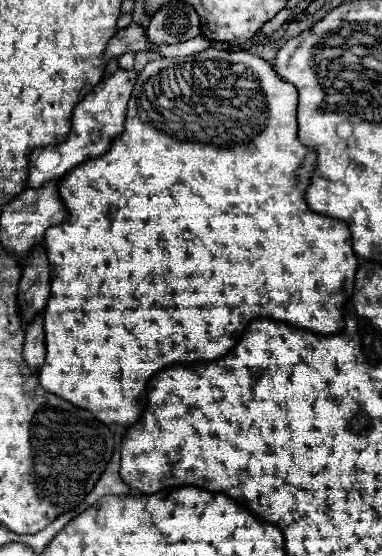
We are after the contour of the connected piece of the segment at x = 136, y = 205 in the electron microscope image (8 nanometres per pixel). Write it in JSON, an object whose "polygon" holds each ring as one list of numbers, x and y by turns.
{"polygon":[[209,46,183,60,159,58,149,62,137,76,127,108,125,130,111,142,111,148,103,156,85,160,59,182,59,196,69,210,69,220,67,224,51,226,45,232,45,252,51,266,51,296,43,312,47,358,39,372,41,386,63,400,69,400,77,408,89,410,97,420,103,420,103,424,131,426,143,414,143,404,147,404,145,386,157,370,225,356,235,344,235,335,241,336,247,320,253,320,255,316,279,320,317,334,339,332,339,328,343,328,341,308,351,298,359,260,351,248,347,224,317,214,305,204,303,194,313,166,315,154,297,138,297,90,293,84,279,80,271,64,263,58,245,50,227,52]]}

